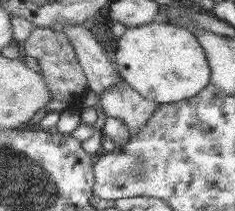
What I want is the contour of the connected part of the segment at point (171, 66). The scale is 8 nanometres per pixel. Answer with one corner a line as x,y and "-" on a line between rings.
154,21
150,24
129,28
116,43
117,70
144,98
161,104
172,104
195,98
212,82
212,69
207,54
198,37
187,28
171,22

